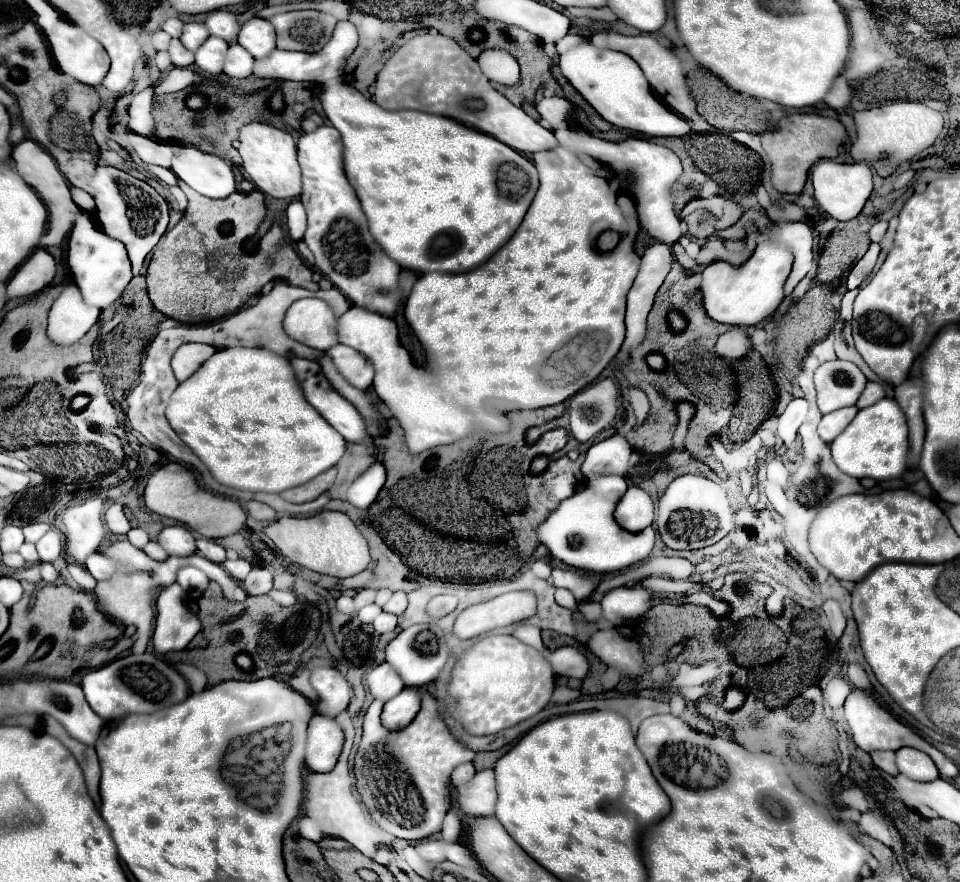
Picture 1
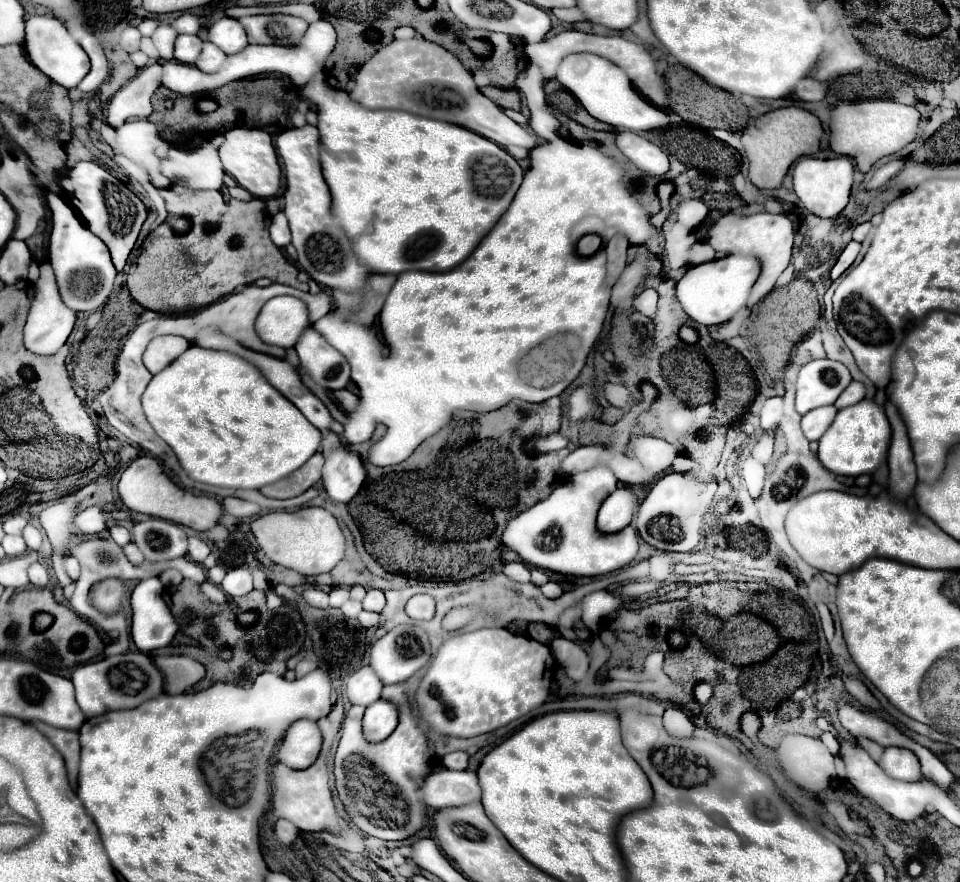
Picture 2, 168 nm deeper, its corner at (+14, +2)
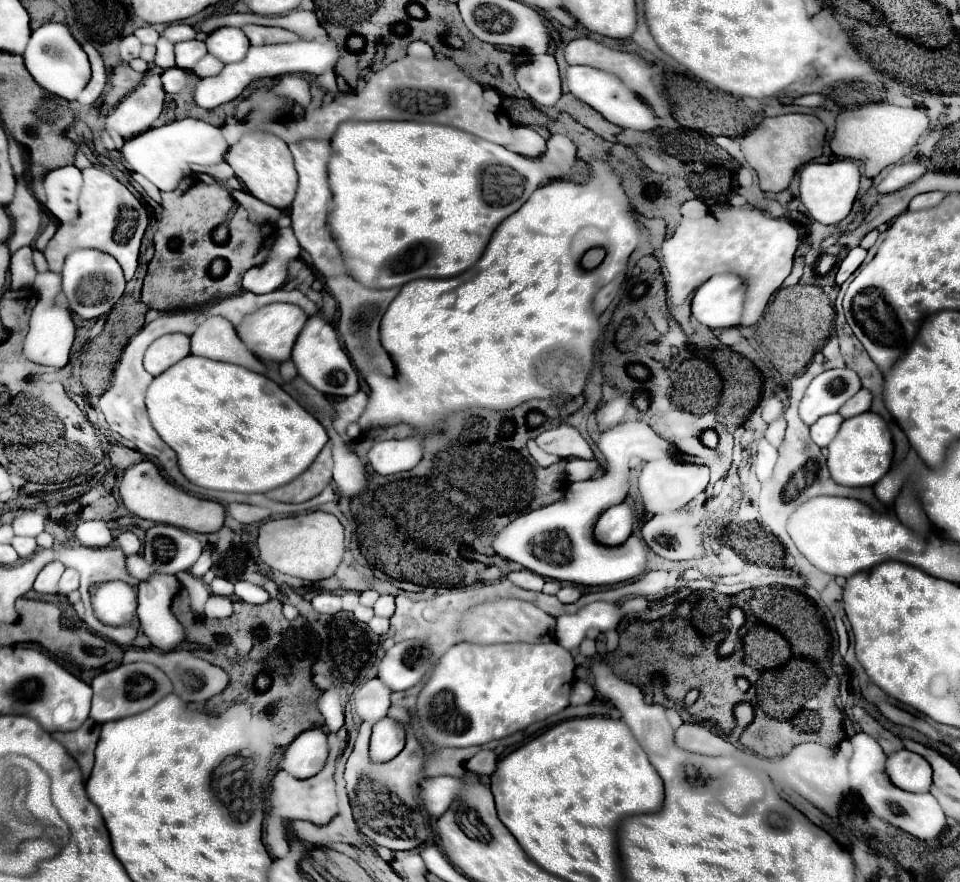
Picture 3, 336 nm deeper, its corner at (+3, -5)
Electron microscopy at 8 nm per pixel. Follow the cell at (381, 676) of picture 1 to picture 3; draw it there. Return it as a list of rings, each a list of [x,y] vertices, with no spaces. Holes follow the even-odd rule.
[[[371,679],[359,685],[353,691],[355,711],[359,719],[369,723],[377,723],[379,719],[383,719],[389,709],[389,695],[391,695],[391,689],[387,689],[379,679]]]

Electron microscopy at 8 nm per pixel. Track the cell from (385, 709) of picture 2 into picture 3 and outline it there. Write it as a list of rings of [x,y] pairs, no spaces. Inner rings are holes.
[[[385,717],[383,721],[375,723],[369,747],[369,755],[375,763],[391,761],[403,751],[403,747],[405,747],[405,731],[397,721]]]

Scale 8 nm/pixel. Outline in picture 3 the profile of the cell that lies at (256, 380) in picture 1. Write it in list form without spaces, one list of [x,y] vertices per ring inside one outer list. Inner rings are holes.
[[[187,355],[157,375],[147,389],[145,403],[155,431],[177,453],[177,465],[183,475],[203,489],[267,493],[299,477],[329,441],[325,427],[275,381],[245,367],[207,357]]]

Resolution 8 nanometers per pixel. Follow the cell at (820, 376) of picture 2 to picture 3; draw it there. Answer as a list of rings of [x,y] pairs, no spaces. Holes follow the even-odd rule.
[[[829,369],[817,375],[805,391],[799,415],[805,425],[813,425],[819,417],[837,413],[839,407],[861,389],[861,379],[851,369]]]

